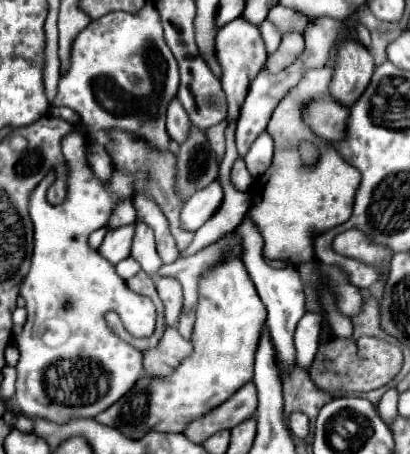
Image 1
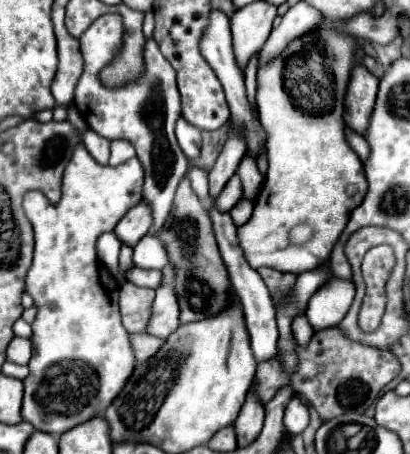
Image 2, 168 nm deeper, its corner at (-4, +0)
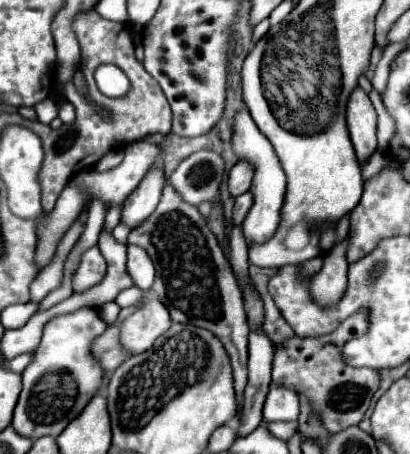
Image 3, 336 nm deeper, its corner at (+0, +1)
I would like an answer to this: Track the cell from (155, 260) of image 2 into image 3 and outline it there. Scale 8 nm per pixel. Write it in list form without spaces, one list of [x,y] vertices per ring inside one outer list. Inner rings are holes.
[[[127,246],[127,272],[139,290],[151,288],[155,278],[153,262],[149,262],[149,256],[139,246]]]

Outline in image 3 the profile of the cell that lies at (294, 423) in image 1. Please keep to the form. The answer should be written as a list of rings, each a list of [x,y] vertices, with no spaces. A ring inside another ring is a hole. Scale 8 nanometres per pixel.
[[[269,386],[269,394],[263,404],[263,420],[297,420],[299,418],[299,398],[297,392],[285,386]]]

